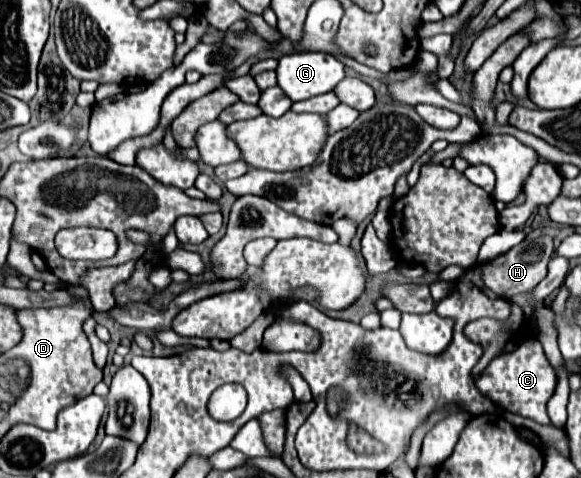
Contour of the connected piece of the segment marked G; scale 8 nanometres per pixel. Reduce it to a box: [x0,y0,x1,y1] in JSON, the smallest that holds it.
[277,53,345,101]

